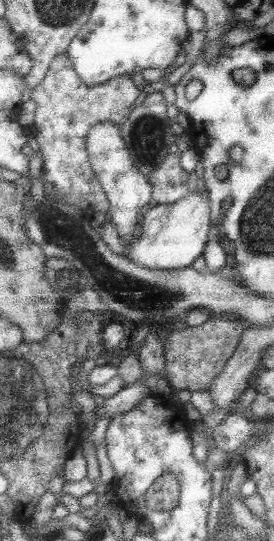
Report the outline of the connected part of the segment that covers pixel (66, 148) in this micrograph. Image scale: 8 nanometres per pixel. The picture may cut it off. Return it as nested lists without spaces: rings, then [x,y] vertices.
[[[65,53],[55,57],[50,72],[36,90],[31,99],[37,107],[33,125],[36,128],[35,139],[43,157],[44,193],[68,205],[75,205],[86,214],[96,212],[107,216],[111,205],[103,185],[92,169],[91,158],[87,150],[87,135],[96,124],[116,122],[120,127],[130,117],[134,101],[140,97],[140,87],[130,79],[114,78],[106,84],[88,86],[80,80],[70,56]]]

